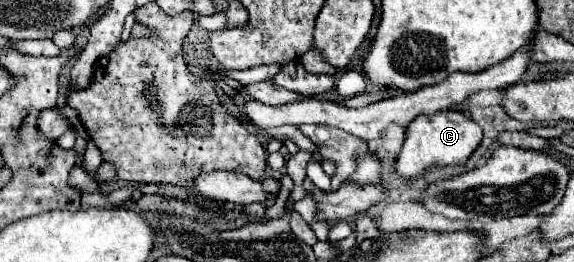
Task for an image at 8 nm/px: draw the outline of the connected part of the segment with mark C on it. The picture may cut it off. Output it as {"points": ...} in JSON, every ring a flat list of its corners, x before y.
{"points":[[437,111,433,115,419,115,407,125,407,139,397,157,397,173,405,179,419,177,425,169,435,165,461,165,477,149,483,139,481,127,465,117,461,111]]}

